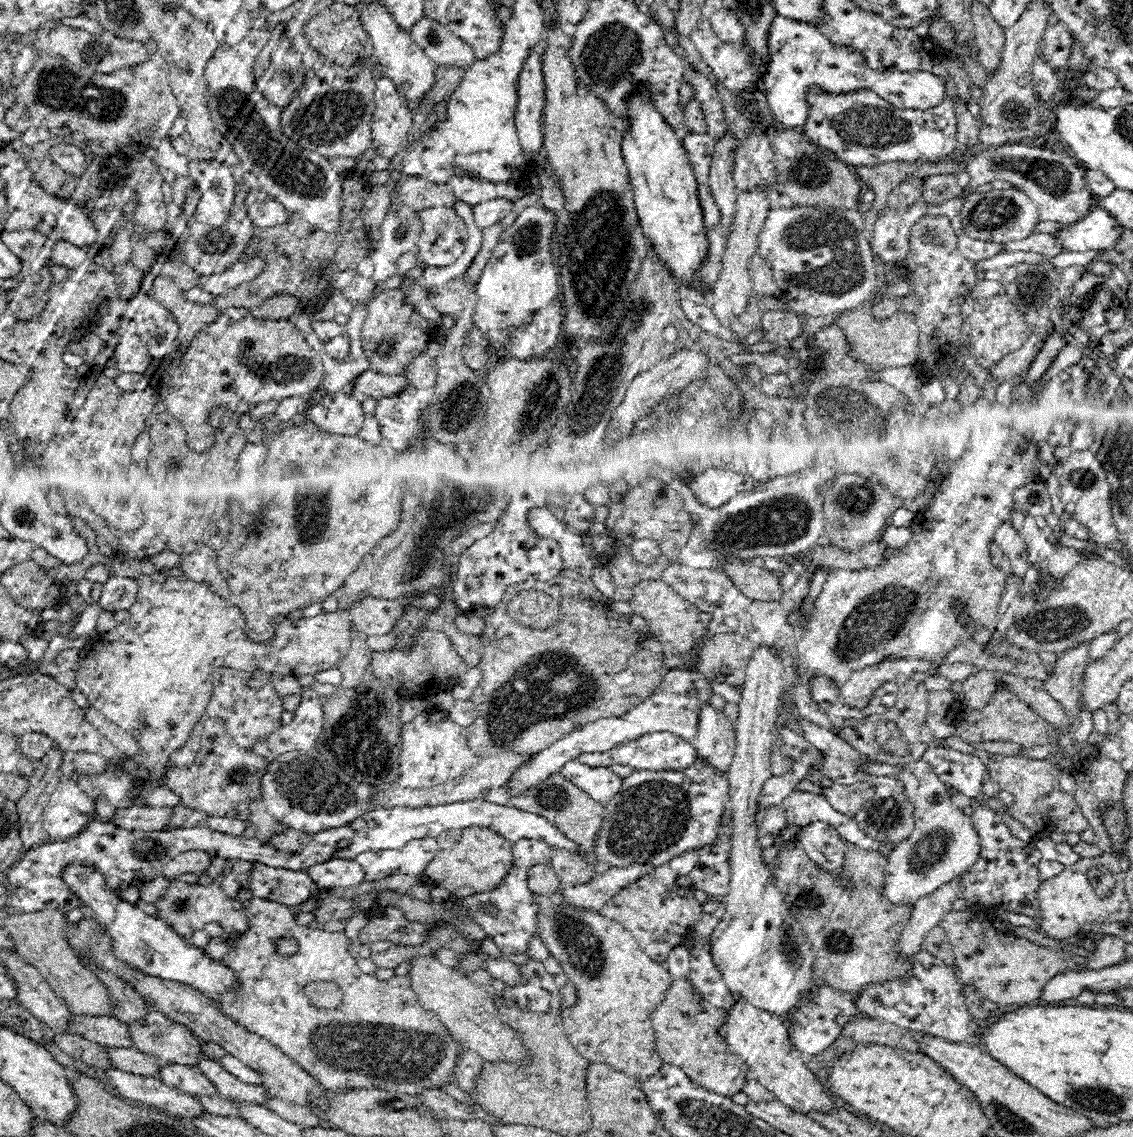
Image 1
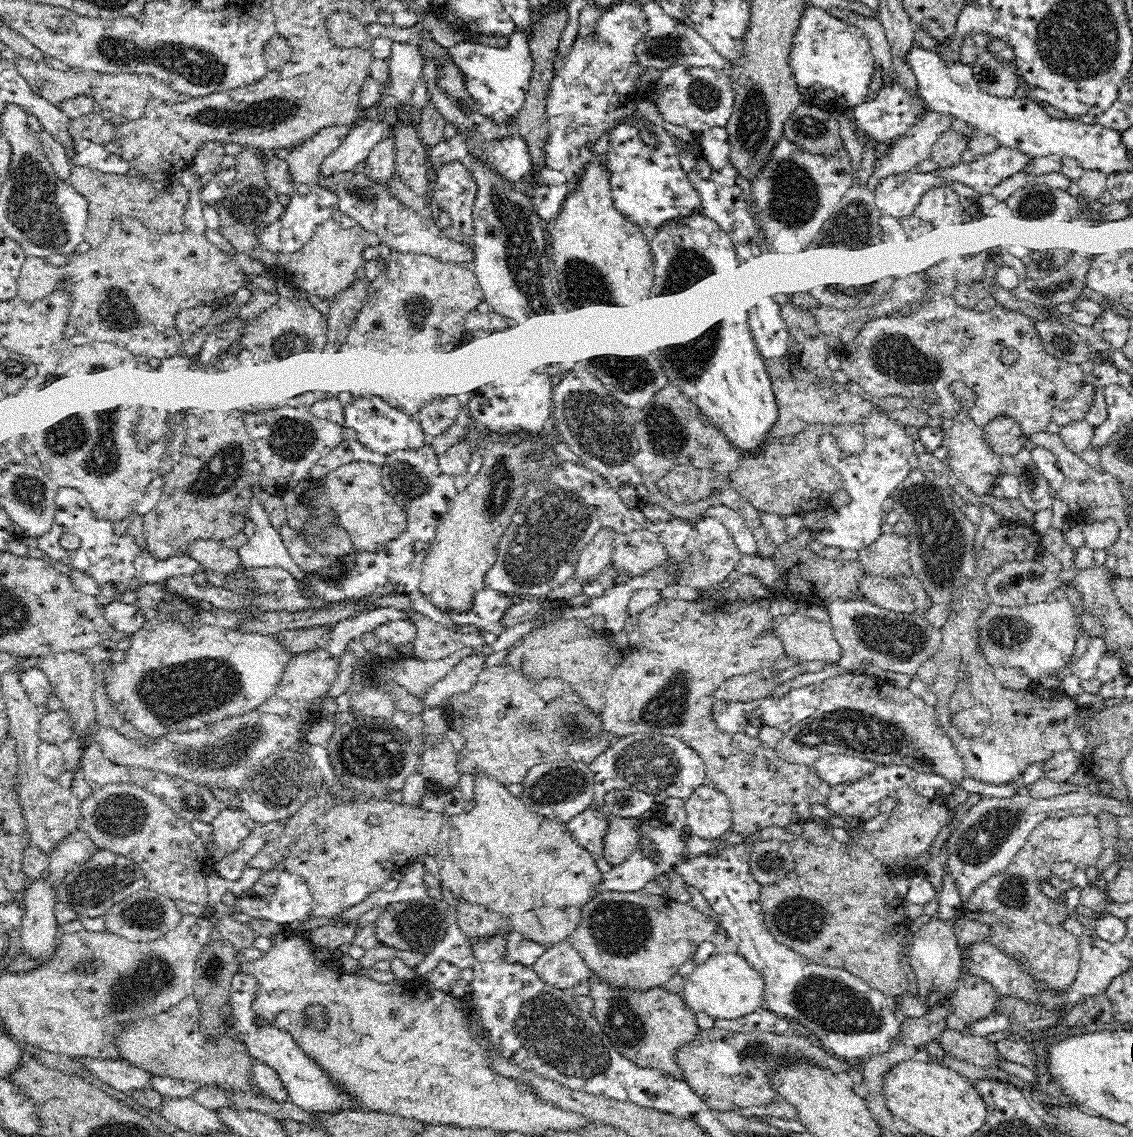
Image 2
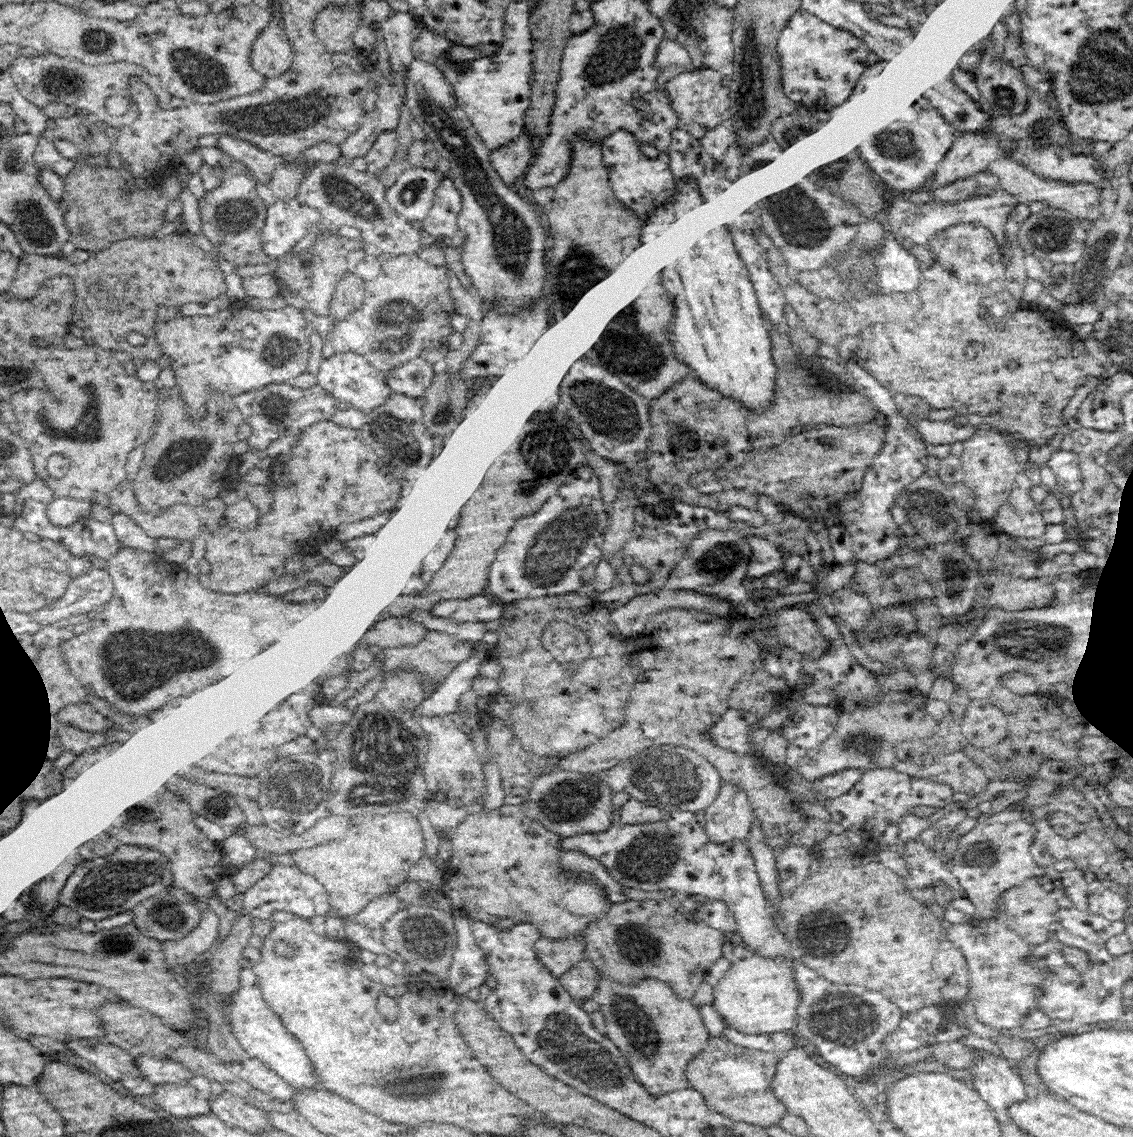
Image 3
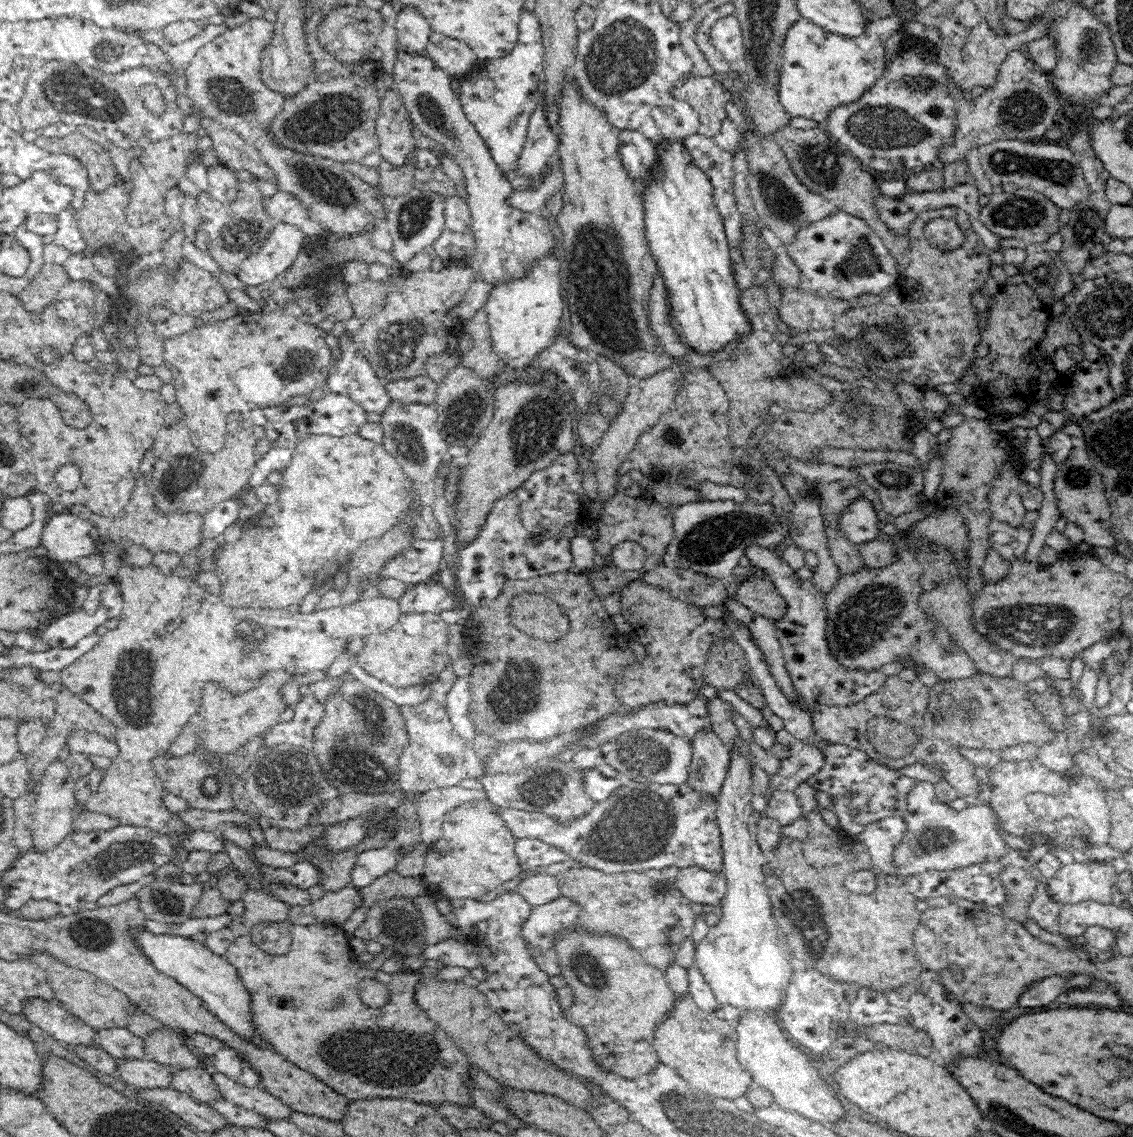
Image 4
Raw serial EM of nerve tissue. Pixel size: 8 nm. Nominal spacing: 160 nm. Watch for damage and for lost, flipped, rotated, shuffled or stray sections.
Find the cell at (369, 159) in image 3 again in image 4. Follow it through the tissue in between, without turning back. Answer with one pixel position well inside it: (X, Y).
(395, 144)

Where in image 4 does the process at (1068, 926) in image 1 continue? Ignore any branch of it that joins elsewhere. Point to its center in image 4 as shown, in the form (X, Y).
(1083, 881)

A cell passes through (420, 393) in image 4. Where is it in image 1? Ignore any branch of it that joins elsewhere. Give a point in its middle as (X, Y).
(374, 385)

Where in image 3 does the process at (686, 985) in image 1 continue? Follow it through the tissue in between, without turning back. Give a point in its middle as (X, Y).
(739, 1083)

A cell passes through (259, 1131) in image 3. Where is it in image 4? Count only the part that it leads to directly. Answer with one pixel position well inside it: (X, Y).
(201, 1086)

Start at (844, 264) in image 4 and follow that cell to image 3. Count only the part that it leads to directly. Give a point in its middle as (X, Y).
(899, 271)

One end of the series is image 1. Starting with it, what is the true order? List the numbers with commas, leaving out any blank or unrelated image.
1, 4, 3, 2

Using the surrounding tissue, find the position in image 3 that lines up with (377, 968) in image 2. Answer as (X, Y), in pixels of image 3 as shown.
(392, 972)

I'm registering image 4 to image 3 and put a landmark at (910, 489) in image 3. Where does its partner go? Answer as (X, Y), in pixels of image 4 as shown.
(892, 471)

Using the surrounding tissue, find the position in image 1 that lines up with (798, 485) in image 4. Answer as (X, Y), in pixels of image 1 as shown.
(807, 484)

